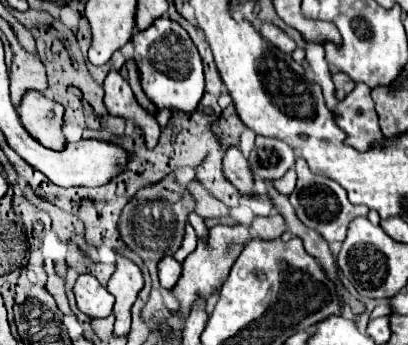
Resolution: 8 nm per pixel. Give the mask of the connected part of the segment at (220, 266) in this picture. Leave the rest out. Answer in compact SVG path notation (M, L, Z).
M240 224L240 226L214 226L208 230L206 242L200 238L198 248L182 262L182 276L176 282L176 288L172 288L172 296L178 300L178 314L186 320L190 316L192 304L198 298L210 298L214 292L220 290L222 282L228 278L232 262L240 256L244 244L248 240L254 240L250 234L250 228Z

